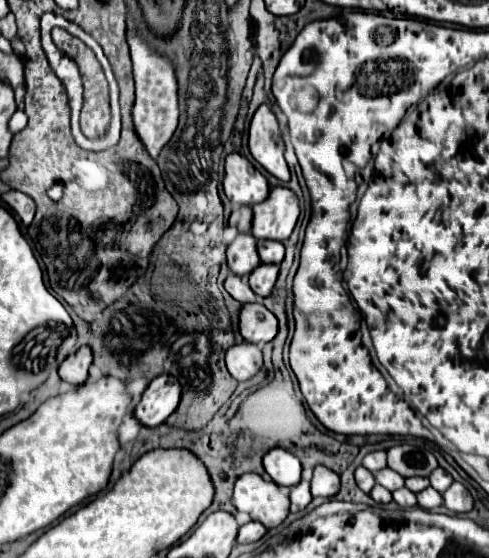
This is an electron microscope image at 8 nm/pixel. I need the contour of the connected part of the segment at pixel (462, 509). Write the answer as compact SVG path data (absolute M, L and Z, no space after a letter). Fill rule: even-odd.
M453 482L445 492L443 492L443 506L455 514L465 514L473 508L473 498L467 492L467 488L459 482Z

